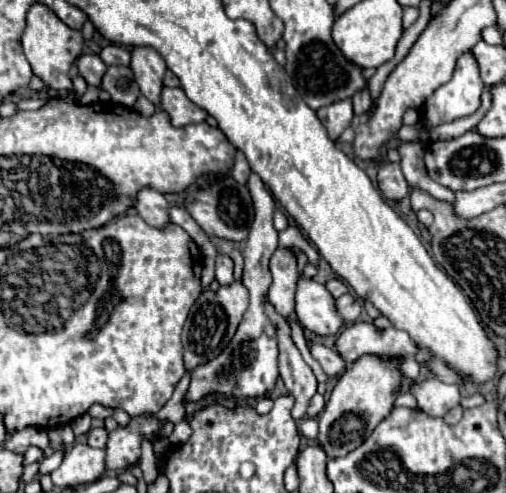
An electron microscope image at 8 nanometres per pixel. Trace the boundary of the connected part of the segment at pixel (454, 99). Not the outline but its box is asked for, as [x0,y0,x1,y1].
[424,52,484,126]

